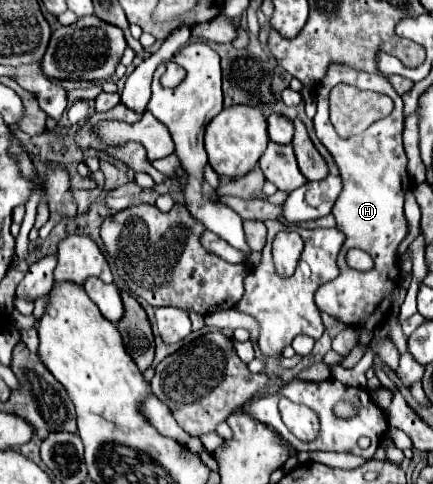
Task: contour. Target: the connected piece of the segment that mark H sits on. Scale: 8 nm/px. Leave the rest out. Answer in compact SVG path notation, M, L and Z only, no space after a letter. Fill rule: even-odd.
M329 66L327 76L319 82L315 94L317 94L317 114L313 118L315 132L317 132L317 138L325 144L325 148L333 154L333 158L339 166L341 178L343 178L343 192L333 206L333 216L337 220L337 230L341 230L345 234L345 242L343 242L339 258L337 258L341 272L335 280L319 286L319 290L315 294L315 302L321 312L327 312L335 320L339 320L347 326L357 326L357 328L373 332L375 328L379 328L385 322L385 318L389 314L387 310L383 312L379 308L383 304L387 304L393 286L397 286L397 282L399 282L401 268L399 268L397 248L409 232L409 224L403 214L405 192L399 188L399 168L407 168L407 156L405 156L403 140L401 140L403 102L385 78L367 74L367 72L359 72L349 66L347 68L345 66ZM341 82L357 86L359 90L373 90L373 92L391 96L395 102L393 112L387 118L369 126L359 136L339 138L339 134L335 132L335 128L329 120L329 92L333 86L337 86ZM351 248L365 250L373 258L375 266L367 272L349 268L345 264L345 254Z

